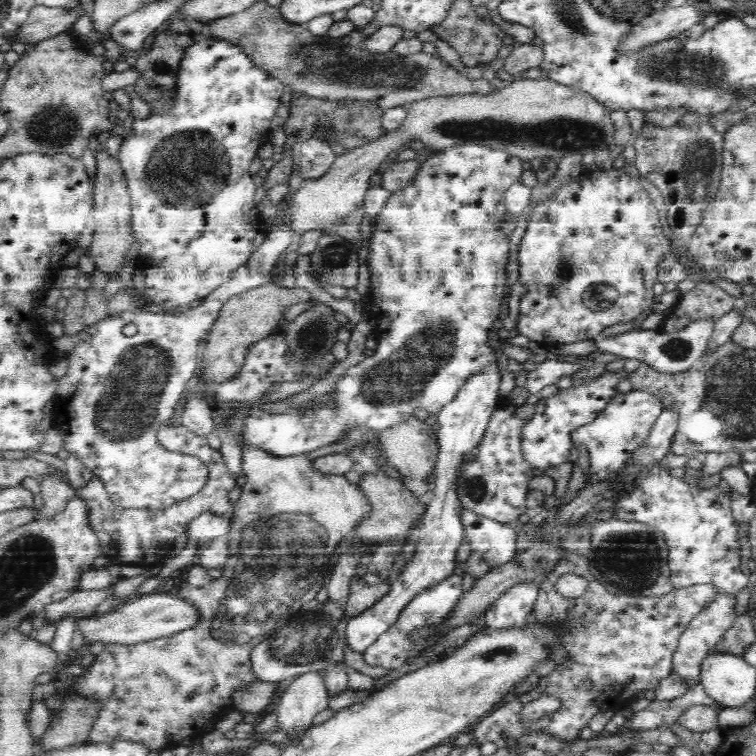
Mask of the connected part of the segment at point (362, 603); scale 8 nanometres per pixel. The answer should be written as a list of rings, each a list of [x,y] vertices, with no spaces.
[[[360,574],[356,580],[351,583],[351,594],[348,597],[345,615],[348,618],[360,616],[364,610],[374,606],[378,599],[386,596],[390,592],[388,584],[378,584],[378,586],[368,586],[365,580],[360,580]]]

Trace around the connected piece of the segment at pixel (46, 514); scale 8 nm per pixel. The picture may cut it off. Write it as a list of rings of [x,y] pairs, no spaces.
[[[46,475],[39,479],[43,506],[38,511],[40,518],[50,518],[63,510],[65,504],[74,496],[71,485],[67,485],[56,475]]]

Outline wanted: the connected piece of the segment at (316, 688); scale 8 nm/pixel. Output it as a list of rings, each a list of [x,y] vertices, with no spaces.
[[[310,671],[293,679],[276,709],[276,726],[282,728],[289,738],[310,728],[312,718],[328,708],[330,699],[318,671]]]

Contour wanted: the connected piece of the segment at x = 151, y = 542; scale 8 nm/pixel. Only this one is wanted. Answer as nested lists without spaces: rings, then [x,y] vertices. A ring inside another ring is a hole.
[[[175,417],[171,426],[162,425],[157,432],[159,444],[175,453],[195,456],[208,469],[207,481],[202,490],[187,499],[168,504],[163,508],[118,507],[115,506],[105,489],[104,481],[94,476],[76,496],[86,503],[87,524],[91,532],[98,537],[104,556],[119,564],[139,565],[148,569],[157,568],[167,555],[175,548],[175,538],[185,532],[187,524],[198,515],[212,514],[232,518],[235,504],[230,501],[228,492],[236,486],[236,479],[230,474],[221,451],[208,445],[206,436],[197,435],[180,423]]]

